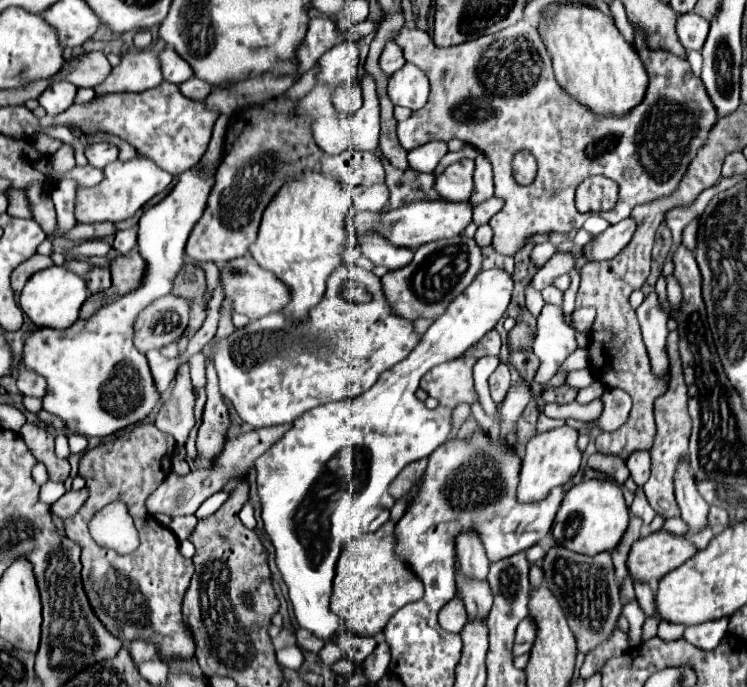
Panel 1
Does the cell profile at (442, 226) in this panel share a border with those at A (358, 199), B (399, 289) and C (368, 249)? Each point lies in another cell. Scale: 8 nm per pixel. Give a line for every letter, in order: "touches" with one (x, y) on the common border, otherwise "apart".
A: touches (370, 211)
B: touches (437, 240)
C: touches (384, 238)

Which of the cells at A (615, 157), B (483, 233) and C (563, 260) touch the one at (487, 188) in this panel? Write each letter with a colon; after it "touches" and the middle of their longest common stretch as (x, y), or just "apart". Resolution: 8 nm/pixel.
A: touches (492, 171)
B: apart
C: apart

